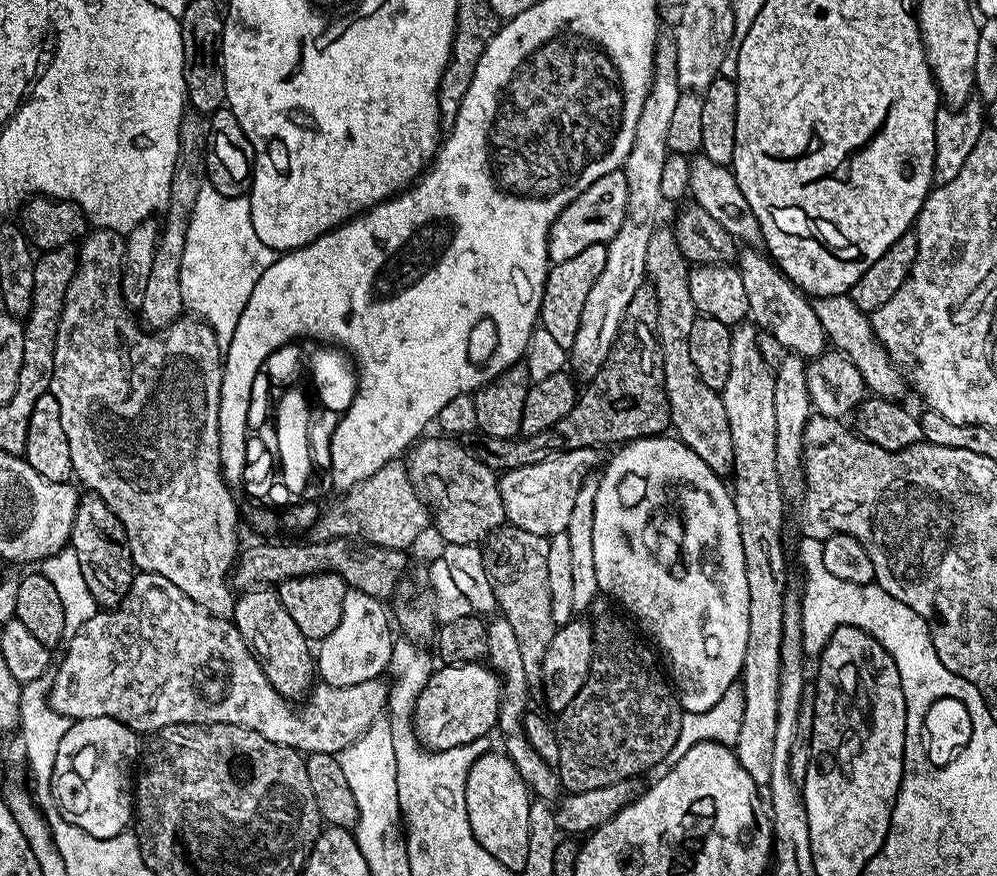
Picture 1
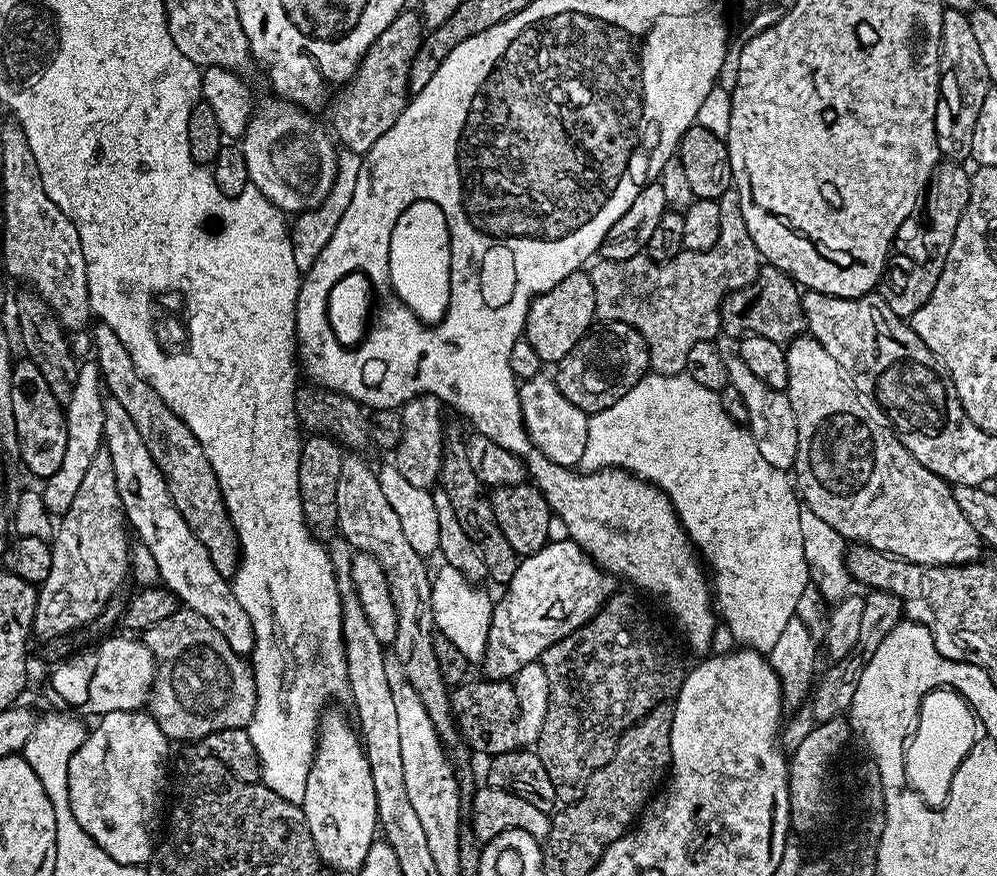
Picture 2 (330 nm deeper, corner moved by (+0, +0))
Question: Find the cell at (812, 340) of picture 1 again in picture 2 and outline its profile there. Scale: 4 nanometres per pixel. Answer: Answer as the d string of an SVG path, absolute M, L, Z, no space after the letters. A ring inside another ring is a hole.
M811 334L795 336L788 341L784 353L786 354L786 370L788 371L788 387L786 391L790 398L790 406L794 406L794 418L798 422L798 454L794 465L794 480L798 485L799 495L802 497L807 511L815 516L824 528L836 530L840 536L844 537L845 541L864 544L868 548L886 553L887 556L909 560L912 564L939 566L941 564L973 563L979 557L976 555L979 554L981 545L978 543L974 526L970 526L966 514L962 514L960 504L957 503L953 489L948 481L934 475L930 470L926 470L926 466L922 466L922 462L918 462L910 454L910 450L906 450L906 446L902 446L900 437L885 423L881 413L871 403L866 402L865 397L856 391L855 384L849 380L842 370L842 366L838 366L838 362L834 362L833 356L826 354L822 342L818 342Z

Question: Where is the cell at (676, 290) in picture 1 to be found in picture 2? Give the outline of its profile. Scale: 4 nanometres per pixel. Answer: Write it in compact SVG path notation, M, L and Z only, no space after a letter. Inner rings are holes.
M735 186L728 188L726 194L720 196L719 202L722 210L722 234L718 234L718 242L714 242L710 250L701 252L685 250L674 258L661 261L652 260L647 254L631 256L625 260L600 258L591 265L590 275L594 282L597 317L601 321L617 320L634 326L634 330L638 330L638 334L646 338L648 362L655 375L681 375L686 366L686 357L689 356L694 342L715 341L721 335L720 307L724 297L729 292L754 282L762 267L758 246L754 246L754 238L750 238L750 230L746 230L746 218L742 218L742 202L738 198L738 190Z

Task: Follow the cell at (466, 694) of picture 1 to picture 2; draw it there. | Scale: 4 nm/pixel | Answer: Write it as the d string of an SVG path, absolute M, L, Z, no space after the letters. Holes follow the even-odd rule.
M571 538L551 541L542 550L523 557L506 582L505 588L508 589L505 590L504 597L497 599L492 609L488 645L482 657L483 675L489 680L508 680L515 677L522 666L537 663L546 649L572 632L577 632L607 602L614 592L612 583L613 577L600 565L592 563L592 557Z

